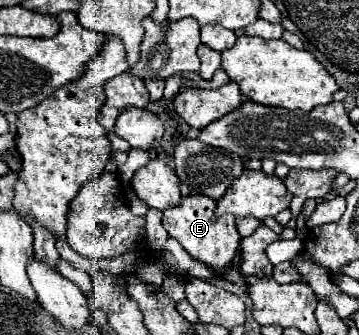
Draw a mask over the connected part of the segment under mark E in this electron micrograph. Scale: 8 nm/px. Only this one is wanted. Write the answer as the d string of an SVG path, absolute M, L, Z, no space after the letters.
M188 195L182 197L180 205L166 209L162 215L162 225L168 231L170 237L174 237L190 257L210 267L218 277L224 277L224 273L234 265L234 257L240 247L240 235L236 231L234 217L228 215L216 215L216 201L206 195Z

